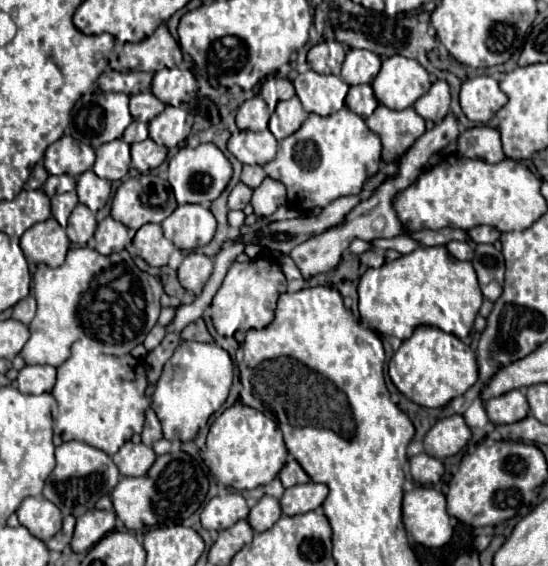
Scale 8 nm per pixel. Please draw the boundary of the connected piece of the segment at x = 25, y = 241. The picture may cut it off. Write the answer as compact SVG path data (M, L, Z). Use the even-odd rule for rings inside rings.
M54 217L36 223L20 237L20 247L28 261L46 263L50 267L60 267L70 249L70 239Z

